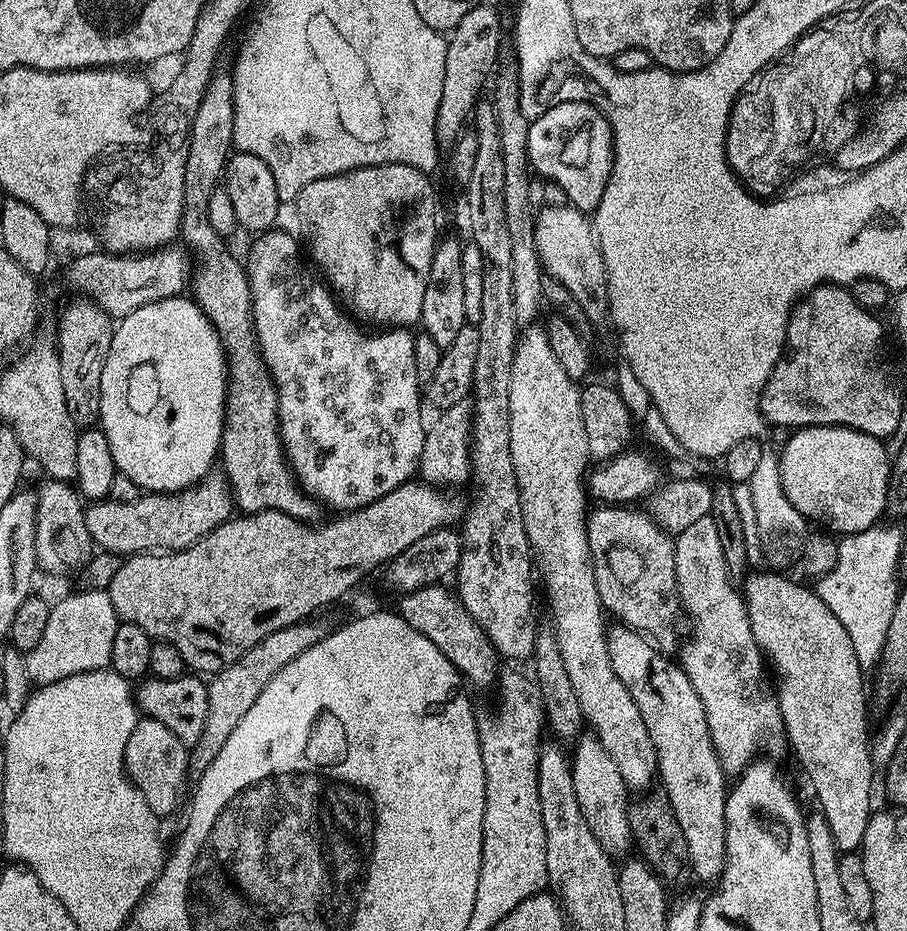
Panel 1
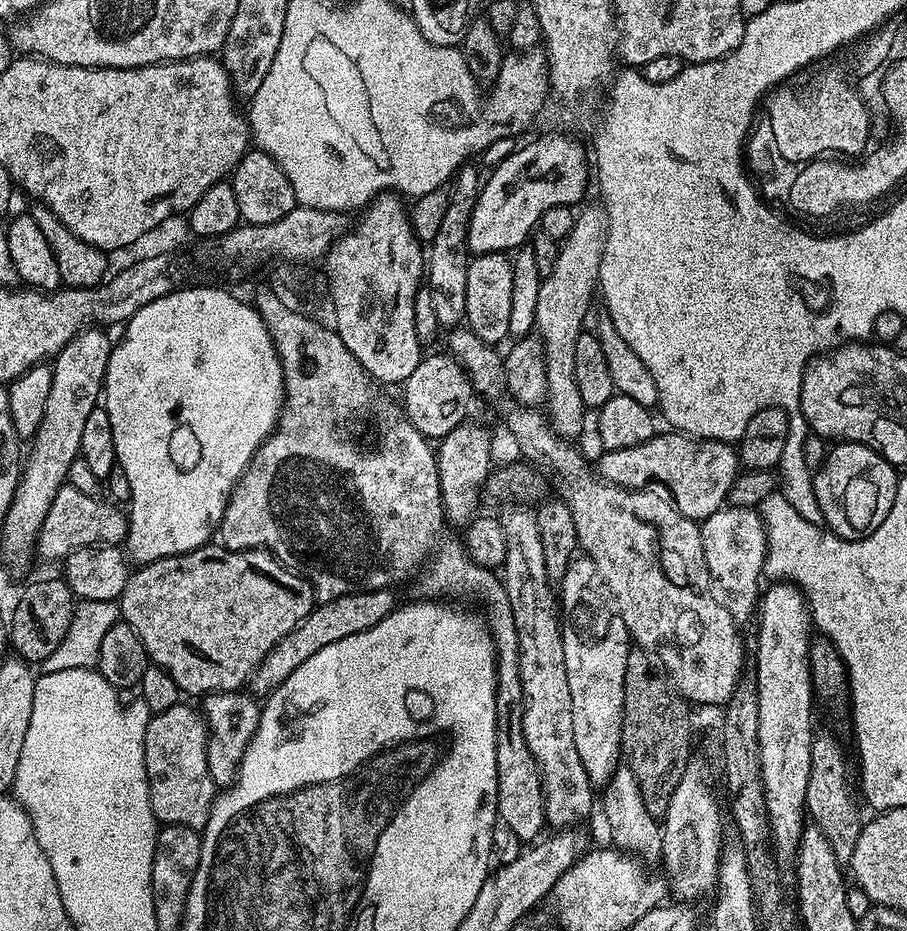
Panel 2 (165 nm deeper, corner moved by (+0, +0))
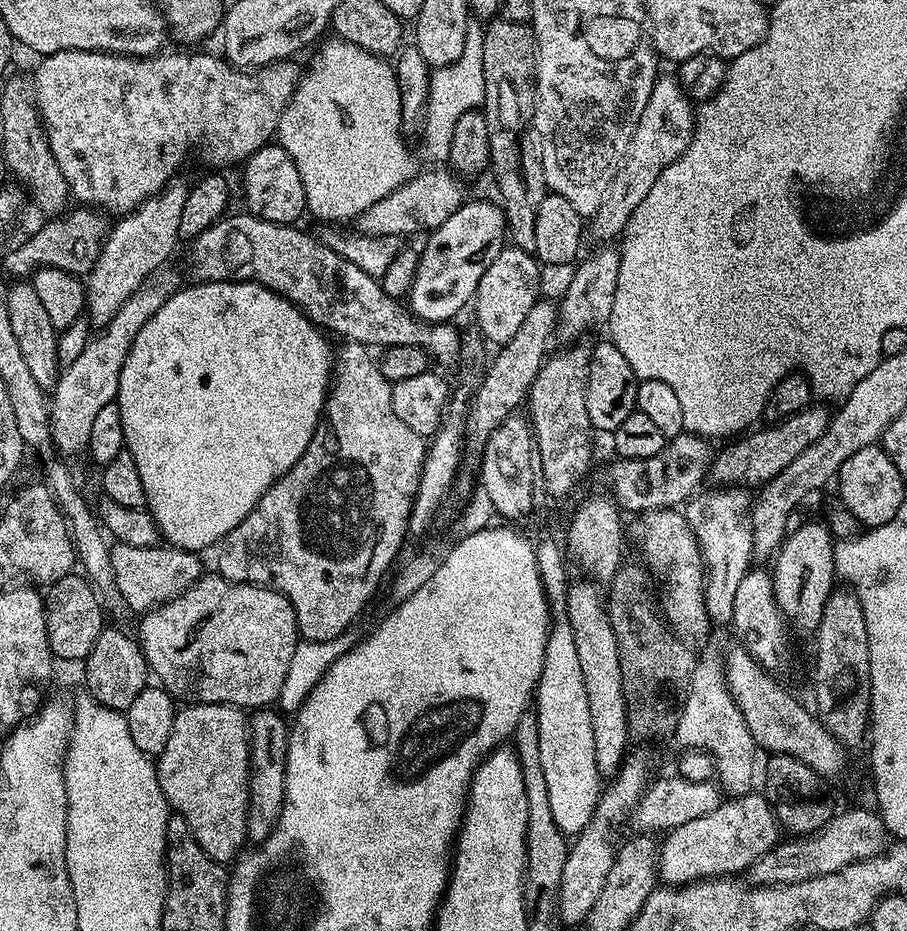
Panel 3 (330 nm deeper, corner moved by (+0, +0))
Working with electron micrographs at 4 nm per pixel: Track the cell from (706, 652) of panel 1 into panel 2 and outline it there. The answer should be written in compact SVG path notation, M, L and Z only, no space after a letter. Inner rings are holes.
M725 506L710 514L700 524L702 554L706 554L706 566L712 579L712 591L718 602L730 610L737 622L753 619L762 592L764 559L766 558L766 534L764 523L756 508Z

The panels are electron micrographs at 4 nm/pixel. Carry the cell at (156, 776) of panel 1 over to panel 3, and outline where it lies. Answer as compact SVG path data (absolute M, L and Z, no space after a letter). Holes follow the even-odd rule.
M188 704L174 718L174 730L166 738L166 746L155 757L158 782L168 800L169 809L190 826L192 837L217 864L231 865L240 855L248 835L250 793L250 720L233 704Z

